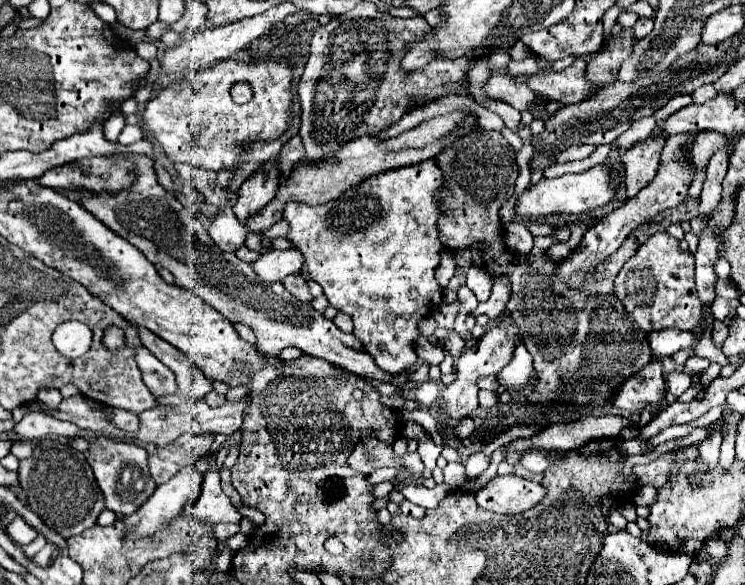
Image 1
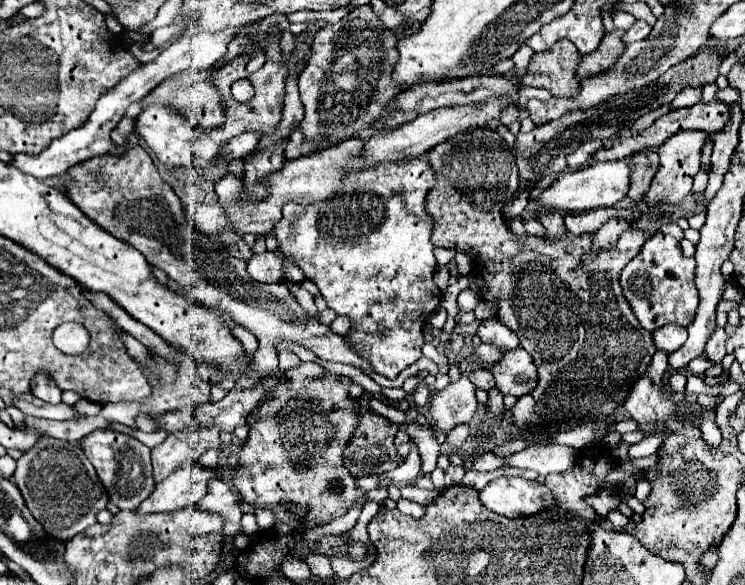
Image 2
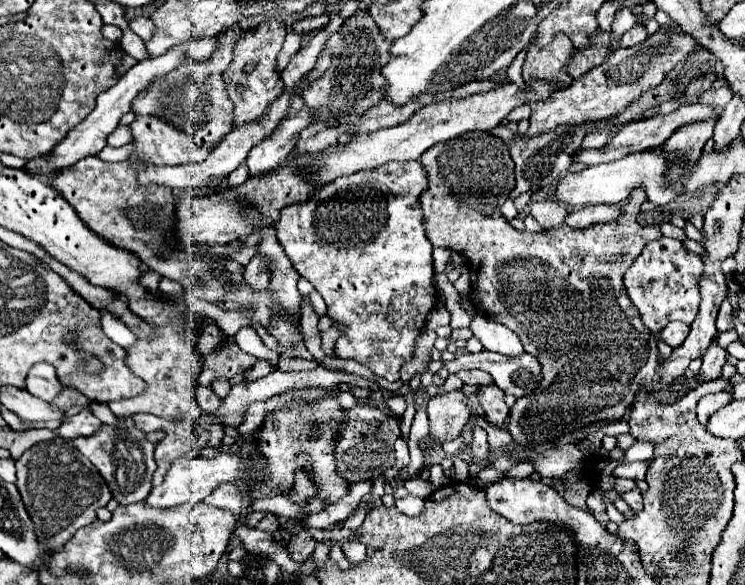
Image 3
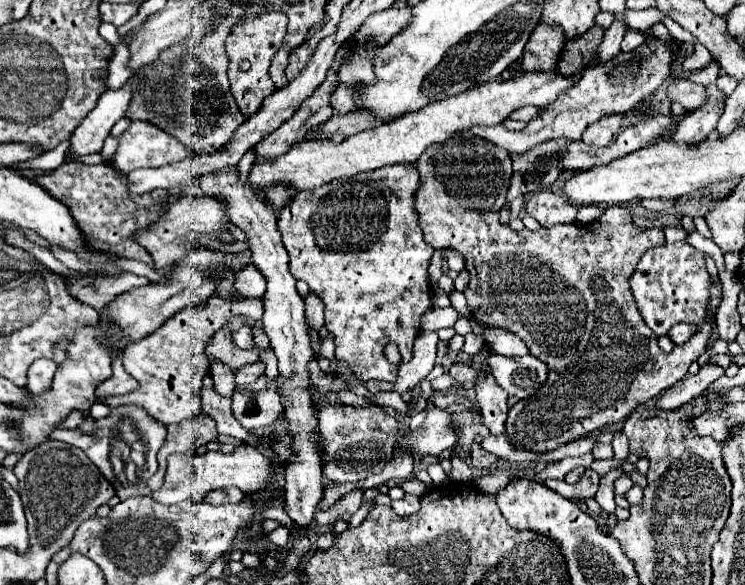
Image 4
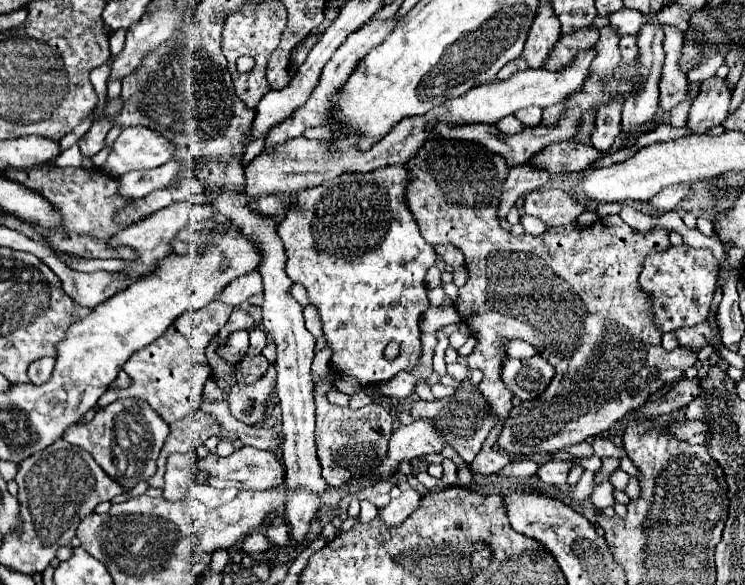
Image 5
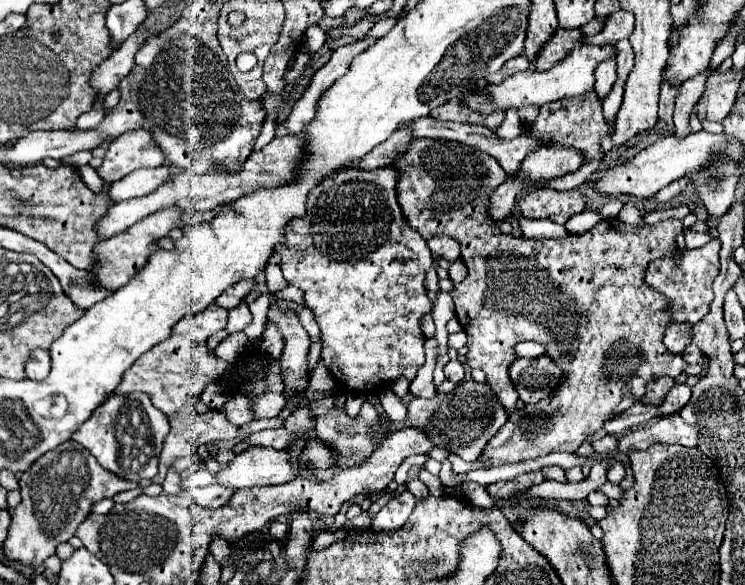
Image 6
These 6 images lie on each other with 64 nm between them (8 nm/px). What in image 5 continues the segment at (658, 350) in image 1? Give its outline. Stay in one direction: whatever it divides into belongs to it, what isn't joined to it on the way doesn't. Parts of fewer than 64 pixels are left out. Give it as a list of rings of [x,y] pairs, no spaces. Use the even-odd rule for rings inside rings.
[[[708,320],[702,322],[700,326],[678,328],[678,330],[676,330],[676,338],[678,338],[680,346],[696,346],[696,348],[702,348],[702,346],[706,346],[706,344],[710,344],[710,342],[712,342],[714,346],[720,344],[720,332],[716,330],[716,334],[714,334],[714,330],[710,328]]]

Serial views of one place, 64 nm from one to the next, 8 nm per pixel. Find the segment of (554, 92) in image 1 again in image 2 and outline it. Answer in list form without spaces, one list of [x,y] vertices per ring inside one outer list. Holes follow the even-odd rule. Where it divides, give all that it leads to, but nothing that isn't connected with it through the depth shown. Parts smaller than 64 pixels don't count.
[[[558,42],[558,46],[552,48],[550,52],[540,52],[532,56],[530,66],[528,66],[528,76],[524,76],[522,84],[544,88],[556,98],[576,98],[580,92],[580,78],[576,76],[578,64],[580,64],[580,54],[572,46],[572,42]]]

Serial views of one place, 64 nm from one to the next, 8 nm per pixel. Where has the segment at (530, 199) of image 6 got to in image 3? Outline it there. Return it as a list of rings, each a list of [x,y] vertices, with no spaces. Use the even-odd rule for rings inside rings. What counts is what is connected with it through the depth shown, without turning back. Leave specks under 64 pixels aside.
[[[542,200],[542,202],[534,202],[530,206],[530,214],[538,220],[538,224],[542,228],[550,230],[550,228],[556,228],[564,222],[564,216],[568,214],[568,210],[564,206],[560,206],[560,202]]]

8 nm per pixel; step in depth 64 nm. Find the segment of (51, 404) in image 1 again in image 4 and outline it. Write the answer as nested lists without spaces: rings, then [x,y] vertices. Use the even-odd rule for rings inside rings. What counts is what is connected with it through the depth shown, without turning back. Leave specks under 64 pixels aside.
[[[36,360],[30,366],[30,370],[28,370],[28,384],[26,384],[26,388],[30,390],[30,394],[44,396],[46,390],[50,388],[50,382],[54,380],[56,368],[58,366],[52,360]]]

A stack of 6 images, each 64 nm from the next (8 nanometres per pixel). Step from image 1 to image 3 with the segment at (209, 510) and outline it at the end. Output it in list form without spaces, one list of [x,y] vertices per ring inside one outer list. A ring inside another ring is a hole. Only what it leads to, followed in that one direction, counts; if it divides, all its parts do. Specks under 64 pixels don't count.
[[[236,484],[218,486],[210,496],[204,498],[204,504],[232,512],[236,522],[242,518],[242,494],[240,494],[240,486]]]

